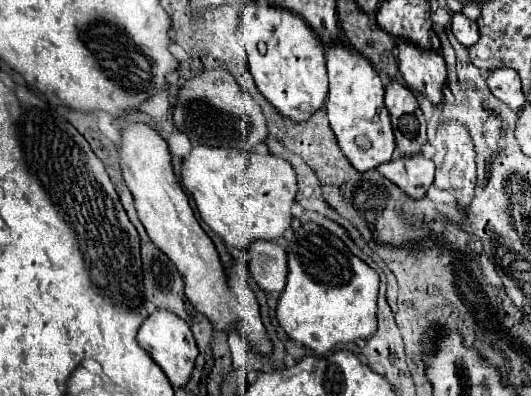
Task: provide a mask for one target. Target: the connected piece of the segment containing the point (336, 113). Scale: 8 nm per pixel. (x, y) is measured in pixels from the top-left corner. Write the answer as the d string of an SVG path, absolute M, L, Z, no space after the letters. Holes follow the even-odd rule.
M337 43L327 51L327 73L329 73L329 95L327 95L327 115L337 143L349 163L363 171L377 169L381 163L389 163L395 151L395 139L391 131L391 119L383 105L385 87L377 77L373 65L365 61L359 53L351 53L349 45ZM357 137L367 137L369 145L361 147Z

